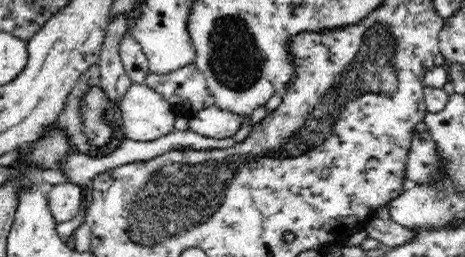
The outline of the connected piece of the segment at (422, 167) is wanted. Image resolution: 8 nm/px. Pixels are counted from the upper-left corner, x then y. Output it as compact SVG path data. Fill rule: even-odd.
M429 131L417 133L408 154L406 178L414 184L429 186L441 182L445 176L446 160L439 151L439 145Z

